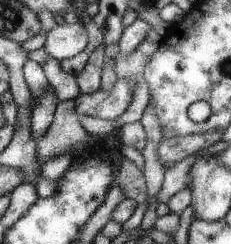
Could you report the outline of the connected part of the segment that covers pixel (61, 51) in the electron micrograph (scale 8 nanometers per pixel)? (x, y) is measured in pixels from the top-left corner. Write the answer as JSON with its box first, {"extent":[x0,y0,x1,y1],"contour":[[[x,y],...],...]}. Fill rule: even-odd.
{"extent":[43,23,88,61],"contour":[[[63,23],[46,32],[43,50],[56,61],[60,61],[81,52],[88,43],[83,23]]]}

